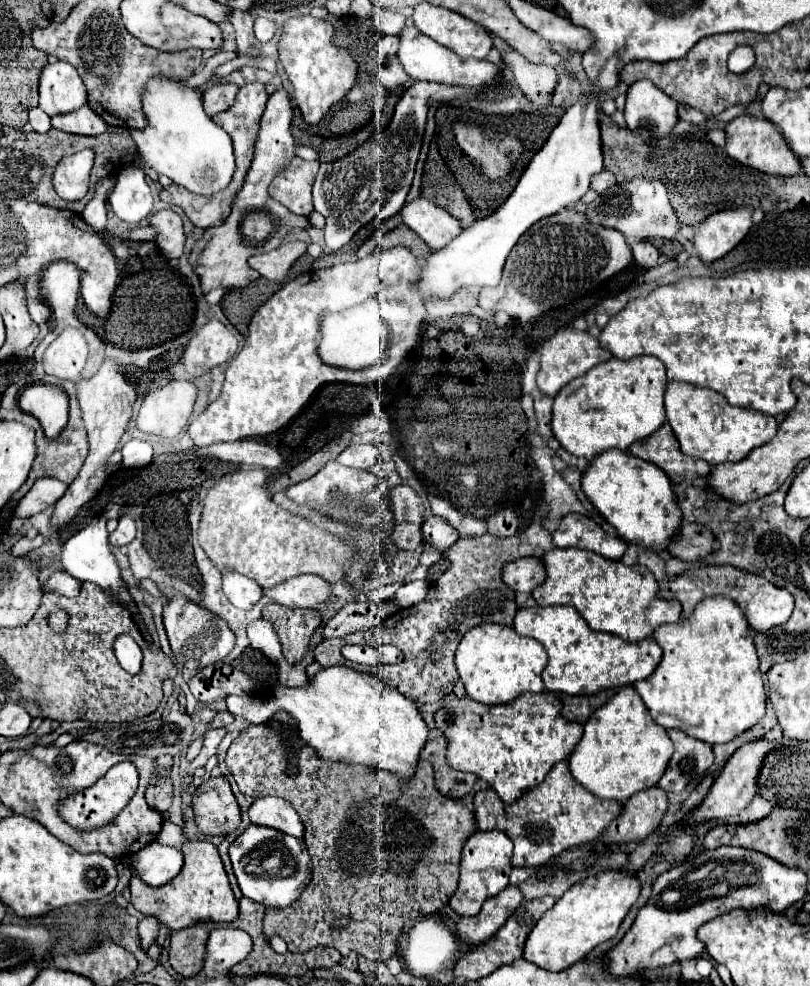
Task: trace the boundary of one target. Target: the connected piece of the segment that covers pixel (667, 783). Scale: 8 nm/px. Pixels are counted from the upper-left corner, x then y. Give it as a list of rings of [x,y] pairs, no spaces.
[[[678,728],[668,730],[668,736],[676,750],[658,786],[666,792],[682,792],[692,780],[700,780],[708,772],[714,762],[714,754],[710,744],[696,740]]]

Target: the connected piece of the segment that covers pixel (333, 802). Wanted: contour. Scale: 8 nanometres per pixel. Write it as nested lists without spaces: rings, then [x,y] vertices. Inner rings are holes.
[[[250,724],[232,742],[232,746],[228,750],[228,762],[226,764],[228,764],[230,772],[234,774],[242,794],[252,796],[254,800],[262,798],[262,796],[280,796],[280,798],[288,800],[294,806],[294,810],[298,812],[300,820],[304,822],[304,842],[306,842],[306,848],[308,848],[312,864],[314,864],[312,880],[306,886],[306,890],[300,896],[300,900],[296,900],[296,904],[292,904],[292,908],[284,908],[280,912],[268,912],[266,910],[266,916],[264,916],[264,934],[266,934],[266,938],[270,938],[274,934],[282,936],[284,942],[288,944],[290,952],[308,952],[308,950],[312,950],[316,946],[330,946],[330,948],[336,948],[342,956],[348,956],[350,952],[356,952],[356,954],[360,954],[360,956],[364,956],[364,958],[368,958],[372,962],[386,962],[388,958],[392,958],[396,954],[396,940],[402,934],[402,928],[412,924],[412,922],[416,922],[416,920],[422,920],[422,918],[426,918],[426,916],[430,916],[430,914],[434,914],[438,910],[442,910],[448,904],[448,900],[452,898],[452,894],[456,892],[456,888],[458,888],[460,852],[462,852],[462,846],[468,840],[468,836],[476,830],[476,822],[474,822],[472,812],[462,802],[448,800],[448,798],[440,796],[440,792],[434,786],[434,770],[426,760],[420,760],[416,764],[416,772],[408,780],[402,778],[402,776],[396,776],[392,772],[386,772],[386,770],[376,770],[376,768],[368,768],[368,766],[360,766],[360,764],[350,766],[350,764],[344,764],[344,762],[322,760],[318,754],[300,756],[300,760],[290,760],[290,748],[286,748],[282,744],[282,738],[280,738],[280,734],[276,730],[272,730],[268,724]],[[342,916],[348,918],[348,924],[342,926],[342,928],[336,928],[334,922],[338,918],[342,918]]]

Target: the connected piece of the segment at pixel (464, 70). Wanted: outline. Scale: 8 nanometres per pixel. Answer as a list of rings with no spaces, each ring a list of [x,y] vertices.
[[[414,26],[404,28],[398,38],[400,38],[398,60],[402,62],[404,70],[408,72],[408,76],[412,80],[426,80],[426,82],[440,82],[440,84],[460,84],[460,86],[482,86],[482,84],[492,82],[494,78],[500,78],[500,70],[494,64],[490,64],[486,60],[476,60],[476,58],[462,60],[458,54],[454,54],[452,50],[434,42],[432,38],[424,36]]]

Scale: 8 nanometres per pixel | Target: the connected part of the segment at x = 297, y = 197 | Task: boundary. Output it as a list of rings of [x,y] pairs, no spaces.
[[[294,158],[278,172],[278,176],[272,180],[270,196],[290,208],[294,214],[308,216],[312,206],[312,184],[316,178],[320,162],[306,162],[302,158]]]

